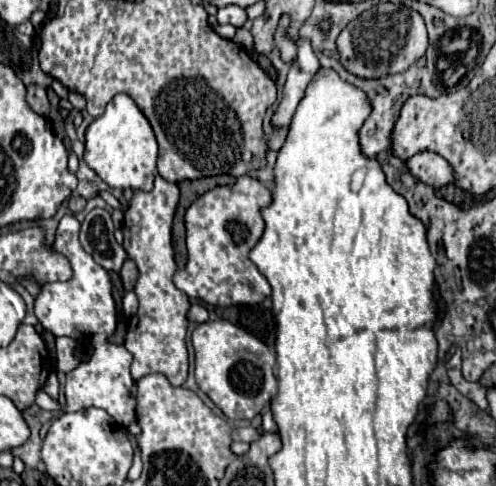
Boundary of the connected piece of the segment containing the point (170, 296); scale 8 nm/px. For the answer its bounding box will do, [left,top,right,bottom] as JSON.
[123,173,189,385]

